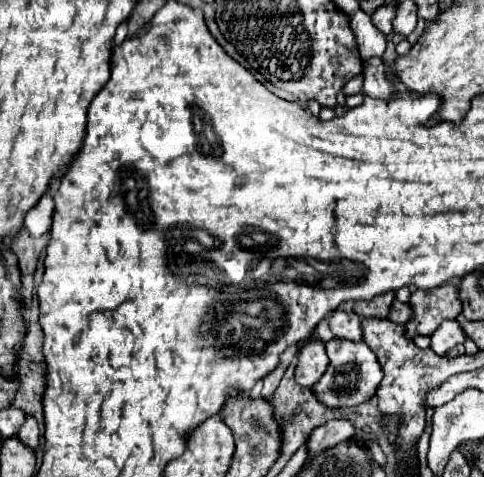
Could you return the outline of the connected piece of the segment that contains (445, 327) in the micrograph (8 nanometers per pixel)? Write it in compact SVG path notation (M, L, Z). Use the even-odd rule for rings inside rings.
M444 321L434 333L432 333L432 343L430 349L438 355L446 355L448 349L460 345L466 341L466 335L462 333L462 327L458 321Z

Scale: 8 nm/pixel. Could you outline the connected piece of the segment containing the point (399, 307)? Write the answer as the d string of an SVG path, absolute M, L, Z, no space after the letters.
M394 301L392 309L390 309L390 315L388 319L398 323L398 325L404 325L404 321L410 321L410 315L412 315L412 309L408 307L408 303L400 303L400 301Z

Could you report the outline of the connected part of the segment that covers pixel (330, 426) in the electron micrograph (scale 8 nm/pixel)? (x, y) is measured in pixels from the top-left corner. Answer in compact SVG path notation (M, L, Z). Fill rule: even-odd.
M338 417L334 421L328 421L326 425L320 425L318 429L314 429L314 433L308 439L308 453L310 457L334 447L336 443L354 437L356 427L350 419L346 417Z

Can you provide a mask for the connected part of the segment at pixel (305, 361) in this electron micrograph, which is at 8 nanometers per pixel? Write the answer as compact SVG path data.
M308 339L304 341L300 353L298 353L298 365L296 365L296 381L302 387L312 387L322 373L328 367L328 357L324 351L324 343L322 341L314 341Z

